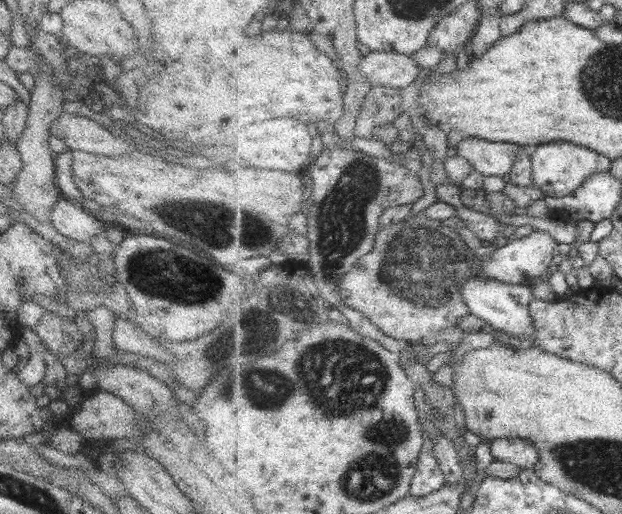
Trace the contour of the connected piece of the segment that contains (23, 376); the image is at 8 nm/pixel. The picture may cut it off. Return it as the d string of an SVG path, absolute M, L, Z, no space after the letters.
M23 326L18 340L28 347L28 357L25 365L17 371L18 379L25 386L35 386L45 374L44 354L46 347L38 335L31 329Z

